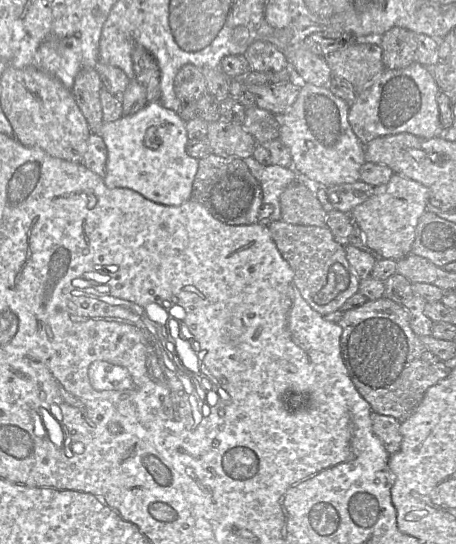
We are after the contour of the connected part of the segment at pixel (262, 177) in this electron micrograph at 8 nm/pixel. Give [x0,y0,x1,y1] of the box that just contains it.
[243,156,299,224]

